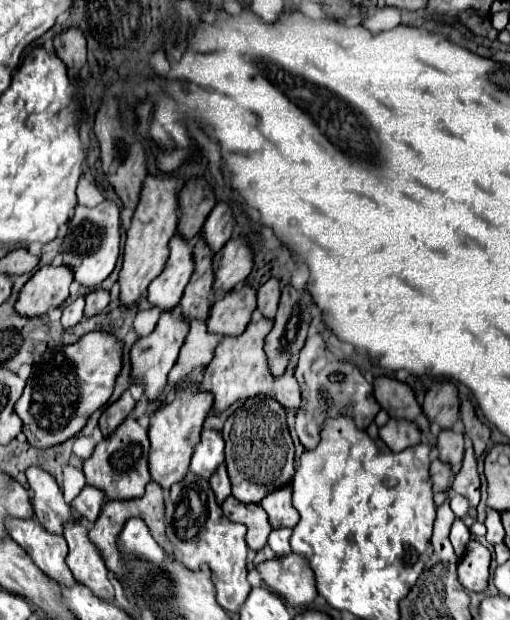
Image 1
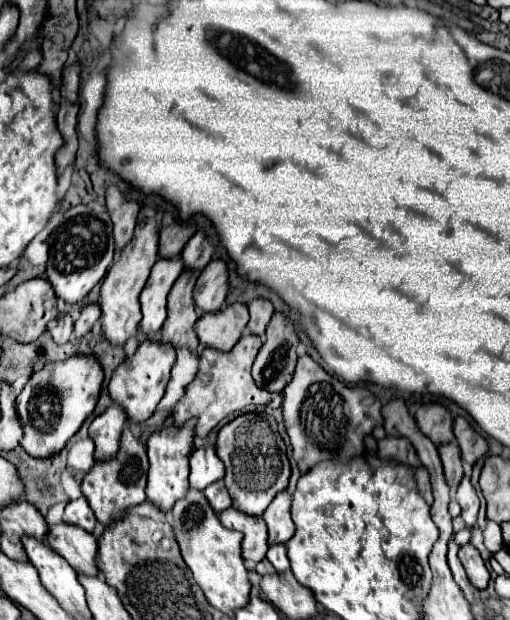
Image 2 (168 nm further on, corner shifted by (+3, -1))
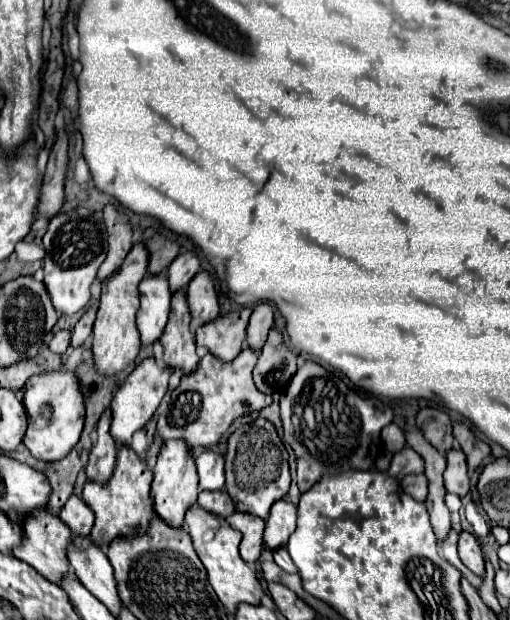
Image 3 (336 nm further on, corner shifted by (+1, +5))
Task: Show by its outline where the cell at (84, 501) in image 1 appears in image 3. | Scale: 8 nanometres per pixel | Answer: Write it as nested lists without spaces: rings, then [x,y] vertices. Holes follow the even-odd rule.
[[[70,496],[60,512],[60,520],[68,524],[68,528],[78,536],[90,536],[94,526],[94,514],[86,506],[86,502],[78,496]]]

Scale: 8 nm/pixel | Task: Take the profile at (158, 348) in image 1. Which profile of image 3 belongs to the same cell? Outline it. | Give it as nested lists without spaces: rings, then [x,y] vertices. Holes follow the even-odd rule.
[[[146,358],[132,370],[132,374],[126,378],[126,382],[118,388],[118,392],[114,394],[114,400],[112,400],[112,426],[110,426],[110,434],[112,434],[114,442],[118,444],[118,448],[130,446],[132,434],[136,430],[144,428],[144,424],[152,418],[152,414],[156,412],[156,408],[160,406],[160,402],[168,390],[170,374],[172,374],[172,368],[158,364],[154,358]]]

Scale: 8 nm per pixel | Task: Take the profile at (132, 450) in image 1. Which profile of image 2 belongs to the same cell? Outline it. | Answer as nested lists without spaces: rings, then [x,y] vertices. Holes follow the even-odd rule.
[[[126,426],[122,432],[118,454],[110,460],[98,460],[82,480],[82,494],[86,496],[100,524],[106,526],[106,522],[110,522],[110,514],[118,514],[118,510],[126,510],[126,506],[132,506],[132,504],[136,506],[138,502],[146,500],[146,494],[144,494],[146,474],[148,474],[146,446]]]

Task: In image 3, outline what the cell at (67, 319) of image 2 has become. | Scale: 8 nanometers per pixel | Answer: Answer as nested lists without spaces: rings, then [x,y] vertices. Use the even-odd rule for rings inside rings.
[[[66,330],[54,334],[54,338],[48,342],[48,348],[50,348],[54,354],[64,354],[68,346],[70,346],[70,332],[66,332]]]

